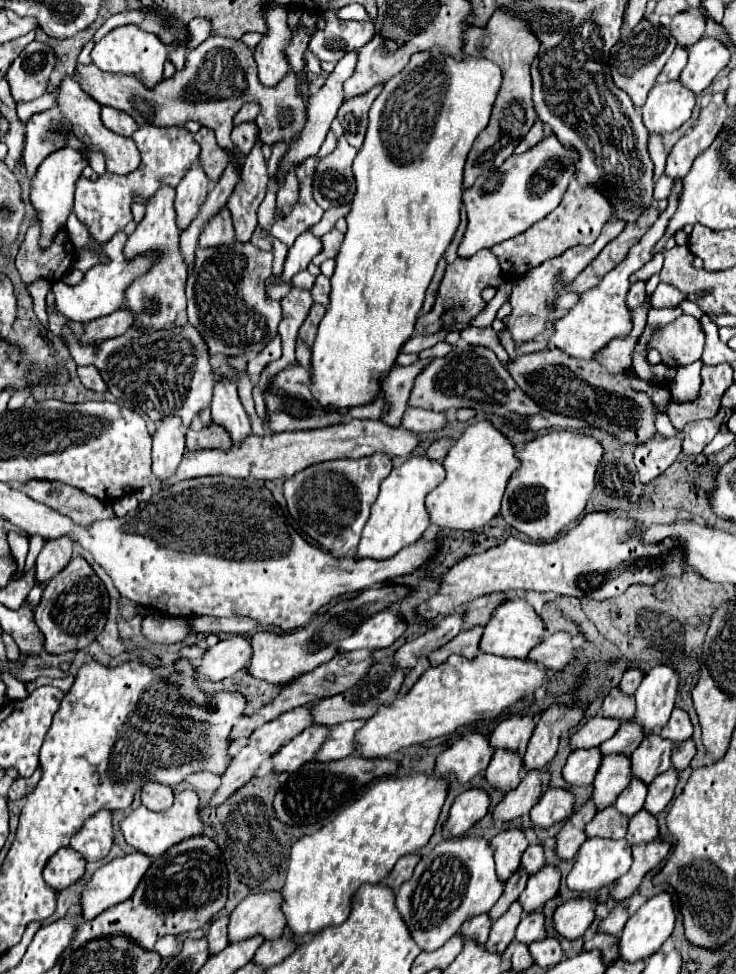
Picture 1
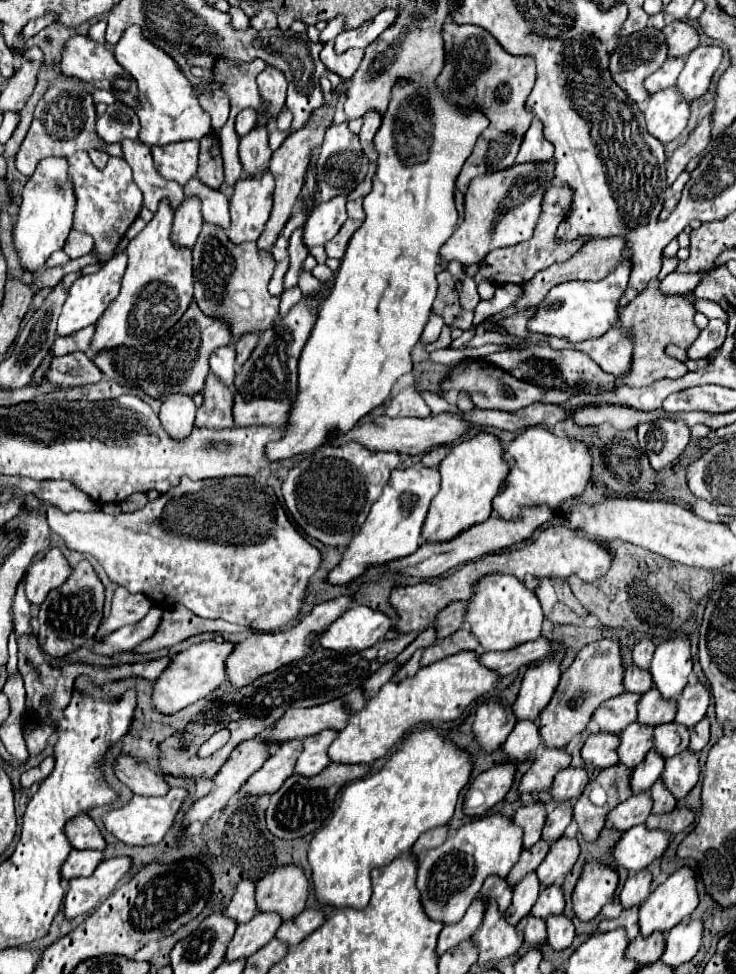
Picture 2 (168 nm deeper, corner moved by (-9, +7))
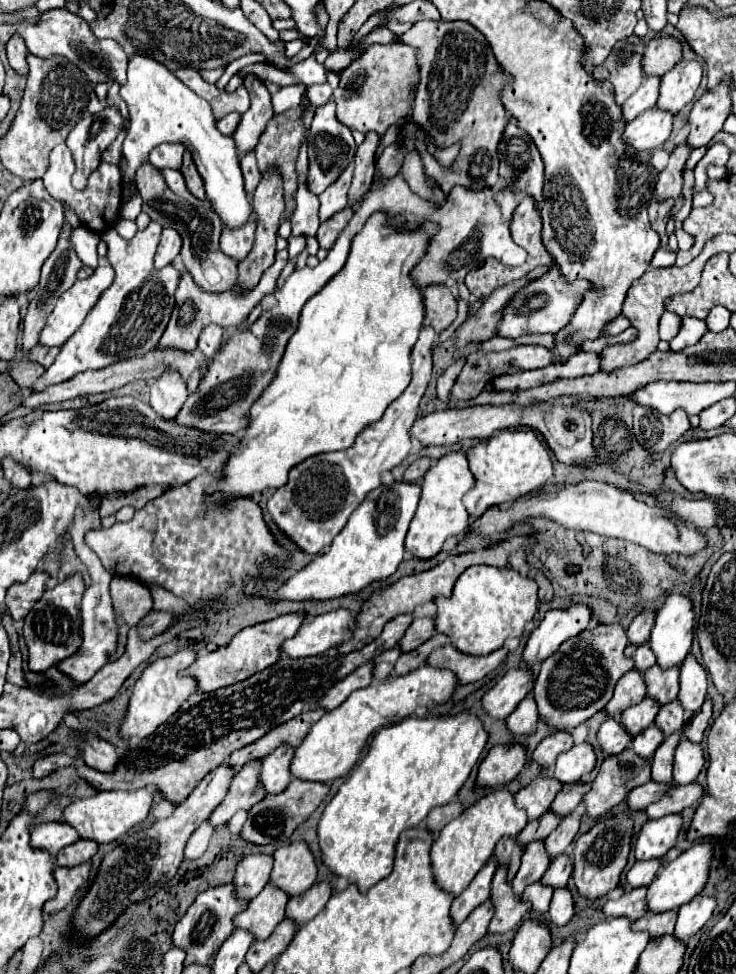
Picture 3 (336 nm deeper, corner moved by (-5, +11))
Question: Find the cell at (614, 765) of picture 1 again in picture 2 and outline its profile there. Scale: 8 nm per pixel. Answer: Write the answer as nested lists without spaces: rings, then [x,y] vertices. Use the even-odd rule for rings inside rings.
[[[639,722],[629,724],[621,732],[619,762],[623,762],[629,768],[635,768],[653,746],[651,734],[653,734],[653,726],[639,726]]]

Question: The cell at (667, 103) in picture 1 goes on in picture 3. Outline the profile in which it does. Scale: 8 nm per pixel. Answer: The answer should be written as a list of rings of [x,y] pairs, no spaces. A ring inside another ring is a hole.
[[[651,106],[643,114],[639,114],[633,122],[627,124],[623,138],[635,150],[653,150],[669,138],[671,130],[673,130],[673,114],[657,106]]]

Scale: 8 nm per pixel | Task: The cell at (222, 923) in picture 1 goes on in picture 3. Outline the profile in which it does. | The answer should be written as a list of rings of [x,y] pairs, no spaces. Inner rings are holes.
[[[255,854],[243,858],[235,868],[235,896],[239,900],[253,900],[269,882],[271,872],[271,856]]]

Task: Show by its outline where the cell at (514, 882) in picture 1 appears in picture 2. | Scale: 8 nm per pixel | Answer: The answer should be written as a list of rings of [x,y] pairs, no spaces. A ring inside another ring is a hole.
[[[539,840],[535,846],[523,850],[521,856],[519,856],[519,862],[511,868],[511,874],[507,876],[507,882],[511,886],[515,886],[527,872],[535,870],[543,862],[547,852],[549,852],[549,842],[543,842],[543,840]]]

